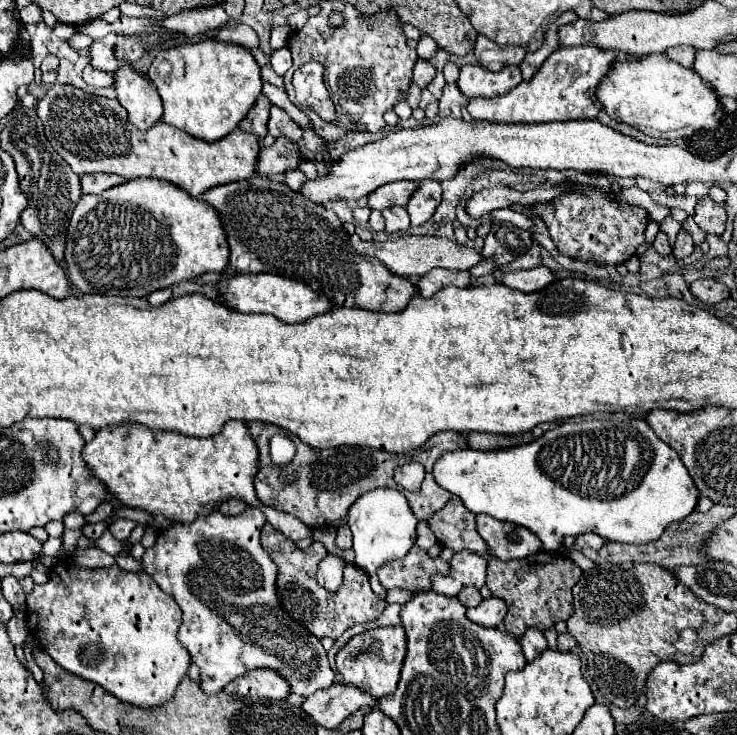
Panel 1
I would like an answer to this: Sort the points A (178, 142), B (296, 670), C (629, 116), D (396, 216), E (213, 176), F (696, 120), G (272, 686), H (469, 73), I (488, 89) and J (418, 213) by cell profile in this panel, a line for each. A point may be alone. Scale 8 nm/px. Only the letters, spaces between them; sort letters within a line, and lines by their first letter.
A E
B
C F
D
G
H I
J

